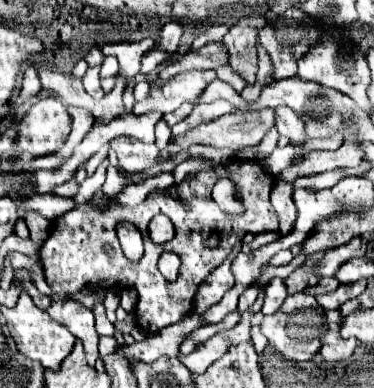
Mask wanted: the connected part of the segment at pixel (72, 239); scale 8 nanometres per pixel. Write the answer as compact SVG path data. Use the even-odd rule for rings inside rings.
M208 170L198 172L192 182L182 182L178 186L178 194L182 202L188 202L190 208L186 210L180 202L170 198L164 192L154 192L144 200L144 212L140 216L138 228L144 234L144 246L146 254L138 264L130 264L130 260L124 258L122 250L118 248L118 236L116 236L116 226L118 222L124 220L124 216L110 216L110 204L102 206L76 206L74 210L66 212L64 216L56 218L54 228L46 242L40 248L40 264L46 276L48 286L52 288L54 294L60 292L78 292L86 286L92 288L136 288L138 290L138 310L136 310L136 322L138 326L148 332L156 334L162 328L180 322L186 314L192 312L194 308L194 294L198 286L206 280L206 276L218 268L224 258L232 252L234 244L242 240L242 234L246 234L244 228L244 218L230 218L222 214L216 206L216 202L210 196L212 190L212 174ZM154 214L166 214L176 230L176 236L172 242L166 242L162 246L152 246L152 240L148 238L148 222L152 220ZM214 228L220 230L220 246L218 248L206 248L204 242L210 238ZM102 242L112 244L112 252L106 252L102 248ZM164 250L172 250L180 256L182 266L180 266L180 276L176 282L164 282L162 274L158 272L158 258Z

